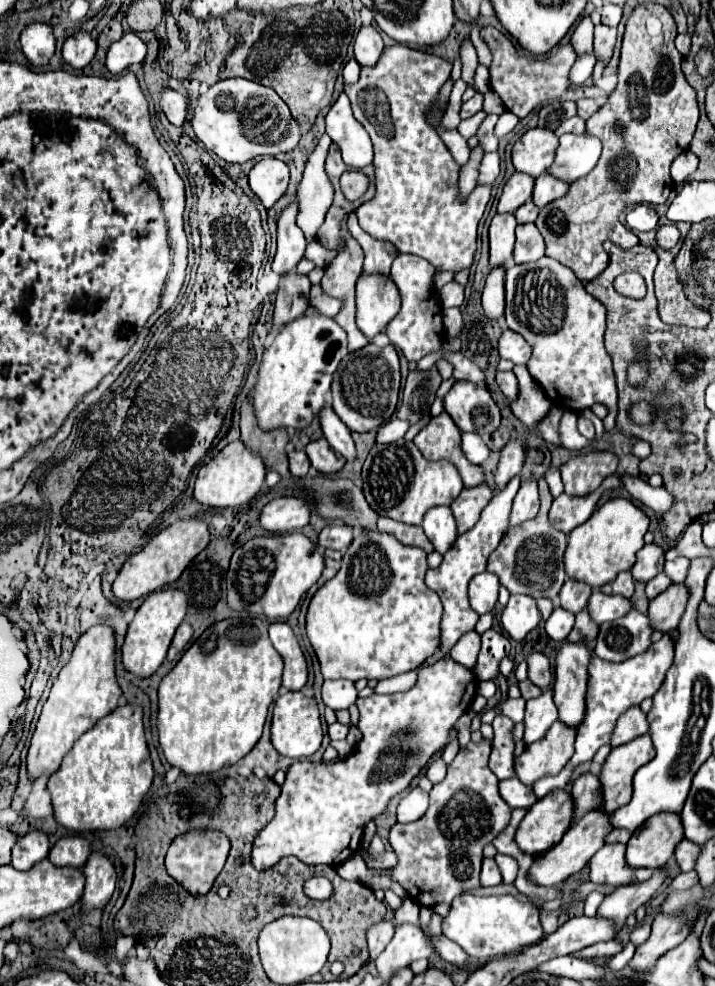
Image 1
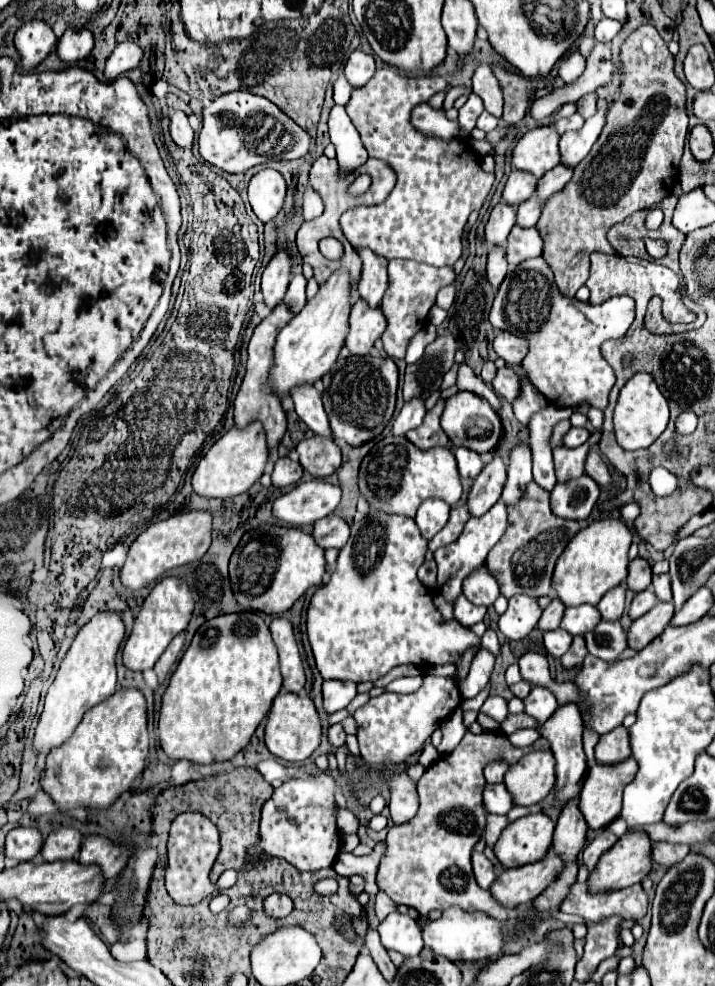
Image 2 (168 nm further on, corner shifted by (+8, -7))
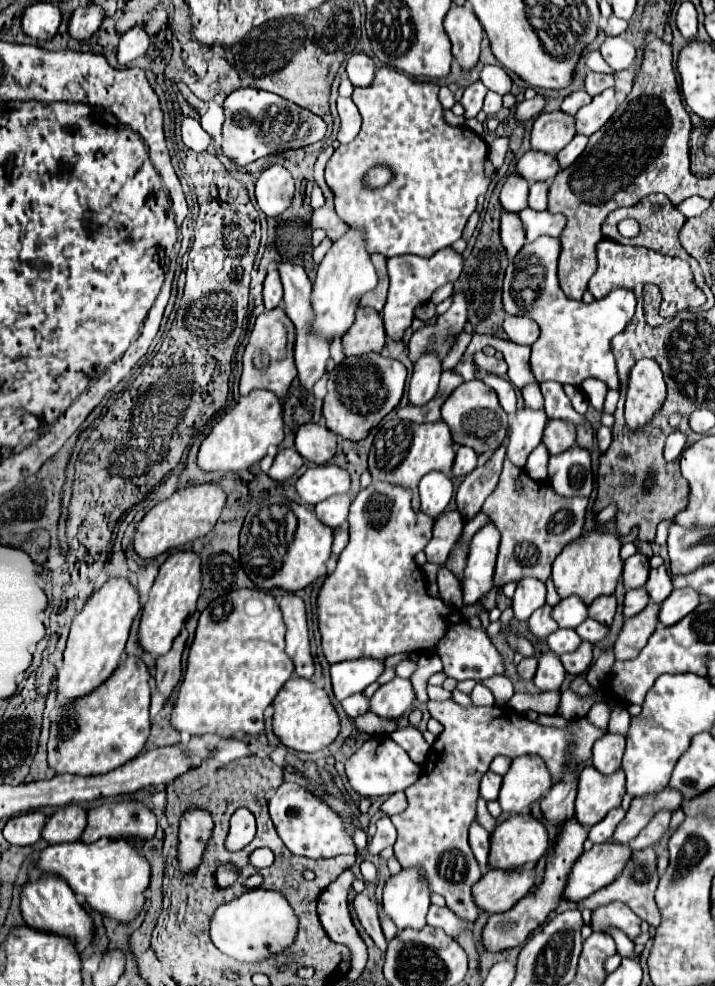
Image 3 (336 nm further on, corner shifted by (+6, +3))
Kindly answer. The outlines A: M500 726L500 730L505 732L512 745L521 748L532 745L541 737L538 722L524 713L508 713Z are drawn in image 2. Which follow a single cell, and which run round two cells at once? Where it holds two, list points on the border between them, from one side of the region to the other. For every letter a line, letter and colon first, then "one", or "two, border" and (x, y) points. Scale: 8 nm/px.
A: two, border (538, 728), (518, 728), (507, 735)

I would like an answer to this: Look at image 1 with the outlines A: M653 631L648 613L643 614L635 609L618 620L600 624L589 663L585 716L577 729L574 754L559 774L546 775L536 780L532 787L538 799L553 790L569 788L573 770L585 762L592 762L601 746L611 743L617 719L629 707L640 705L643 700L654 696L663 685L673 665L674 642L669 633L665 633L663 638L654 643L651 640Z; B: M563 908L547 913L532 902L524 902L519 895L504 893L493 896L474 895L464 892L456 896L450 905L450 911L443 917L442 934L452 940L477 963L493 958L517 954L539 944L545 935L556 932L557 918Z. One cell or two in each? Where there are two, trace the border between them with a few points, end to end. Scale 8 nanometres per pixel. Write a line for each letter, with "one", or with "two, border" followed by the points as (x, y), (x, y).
A: two, border (654, 643), (645, 651), (619, 662), (601, 659), (593, 653)
B: two, border (540, 908), (539, 921), (546, 934)

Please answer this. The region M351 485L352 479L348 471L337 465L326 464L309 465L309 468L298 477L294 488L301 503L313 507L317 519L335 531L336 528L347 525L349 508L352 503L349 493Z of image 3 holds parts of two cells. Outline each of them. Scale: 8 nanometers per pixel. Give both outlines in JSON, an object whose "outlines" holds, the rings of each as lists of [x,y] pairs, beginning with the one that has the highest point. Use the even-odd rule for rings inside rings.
{"outlines":[[[[326,464],[309,465],[298,477],[294,488],[301,503],[313,507],[329,497],[348,494],[351,485],[352,479],[348,471],[337,465]]],[[[350,493],[339,494],[339,496],[332,496],[328,500],[320,501],[319,504],[313,506],[313,510],[321,523],[332,527],[335,531],[336,528],[347,525],[351,503]]]]}

